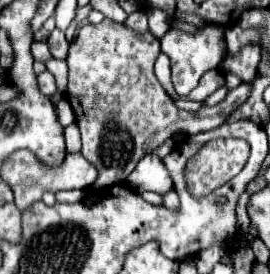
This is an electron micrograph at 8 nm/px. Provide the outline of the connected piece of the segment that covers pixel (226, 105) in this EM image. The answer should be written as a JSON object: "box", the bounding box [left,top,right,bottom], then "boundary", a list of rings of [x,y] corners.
{"box":[66,19,250,189],"boundary":[[[104,19],[98,25],[82,25],[70,45],[66,99],[82,131],[82,155],[98,169],[98,179],[92,185],[96,189],[122,183],[146,153],[176,131],[194,135],[220,127],[248,99],[250,85],[242,83],[228,91],[222,103],[208,107],[208,119],[196,119],[196,113],[178,109],[156,79],[154,61],[158,53],[160,41],[150,31],[136,33],[112,19]]]}

